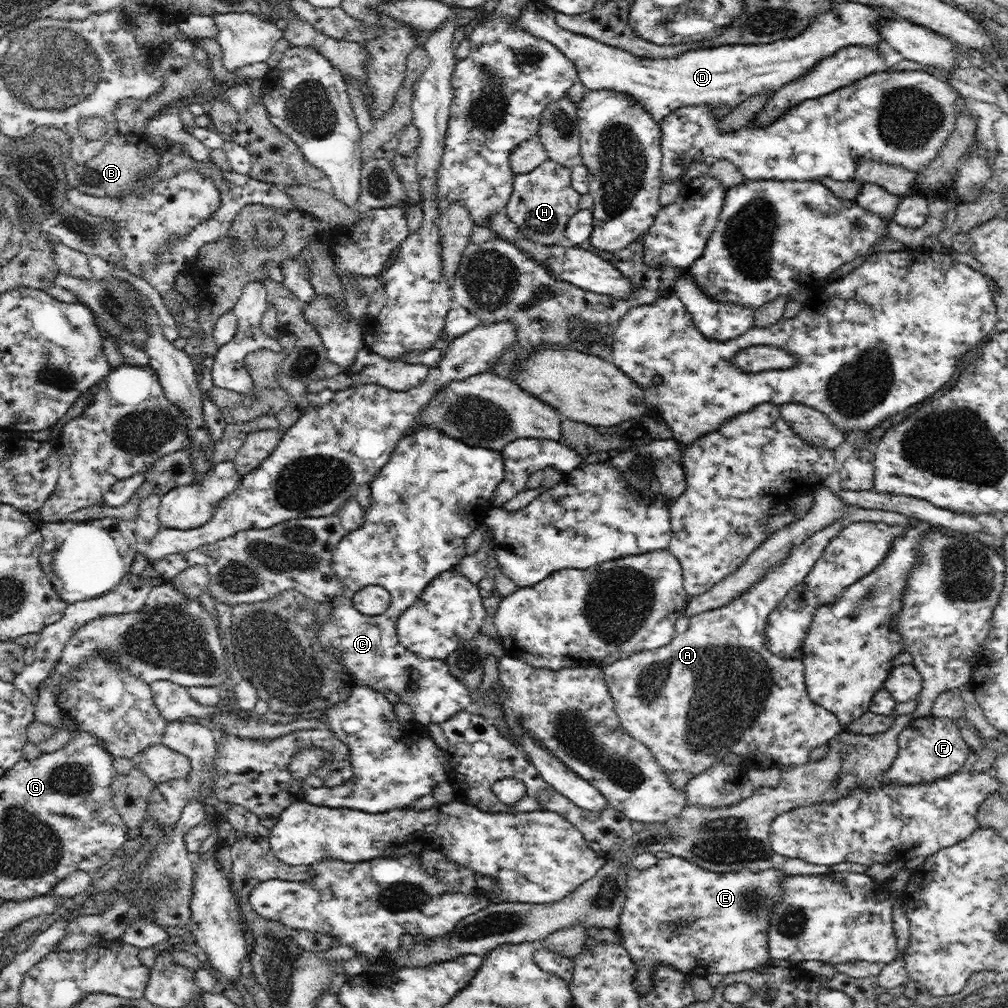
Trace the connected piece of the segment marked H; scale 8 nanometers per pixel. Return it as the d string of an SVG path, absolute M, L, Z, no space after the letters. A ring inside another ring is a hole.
M549 158L532 172L516 174L511 198L506 206L510 221L518 225L522 235L542 245L570 245L565 230L568 221L580 211L581 194L571 184L571 170Z

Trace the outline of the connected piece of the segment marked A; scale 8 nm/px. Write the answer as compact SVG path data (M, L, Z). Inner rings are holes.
M835 520L804 542L795 544L782 564L769 568L730 604L692 616L688 630L683 634L676 633L667 646L600 665L621 727L632 738L644 743L668 774L674 770L700 774L723 762L730 753L739 756L744 765L753 764L764 770L802 766L810 761L809 756L816 748L828 743L841 731L838 717L810 699L802 659L788 661L772 655L765 648L764 632L770 613L794 586L804 583L824 548L844 525Z

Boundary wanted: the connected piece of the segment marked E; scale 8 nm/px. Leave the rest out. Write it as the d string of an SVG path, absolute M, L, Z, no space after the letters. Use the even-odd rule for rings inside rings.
M660 855L657 863L638 870L627 866L627 898L622 906L618 930L622 944L636 965L634 989L645 995L651 991L655 968L670 965L689 977L709 974L759 970L771 962L768 950L768 929L774 905L782 898L782 879L789 874L766 868L760 872L710 872L691 861L675 855Z

